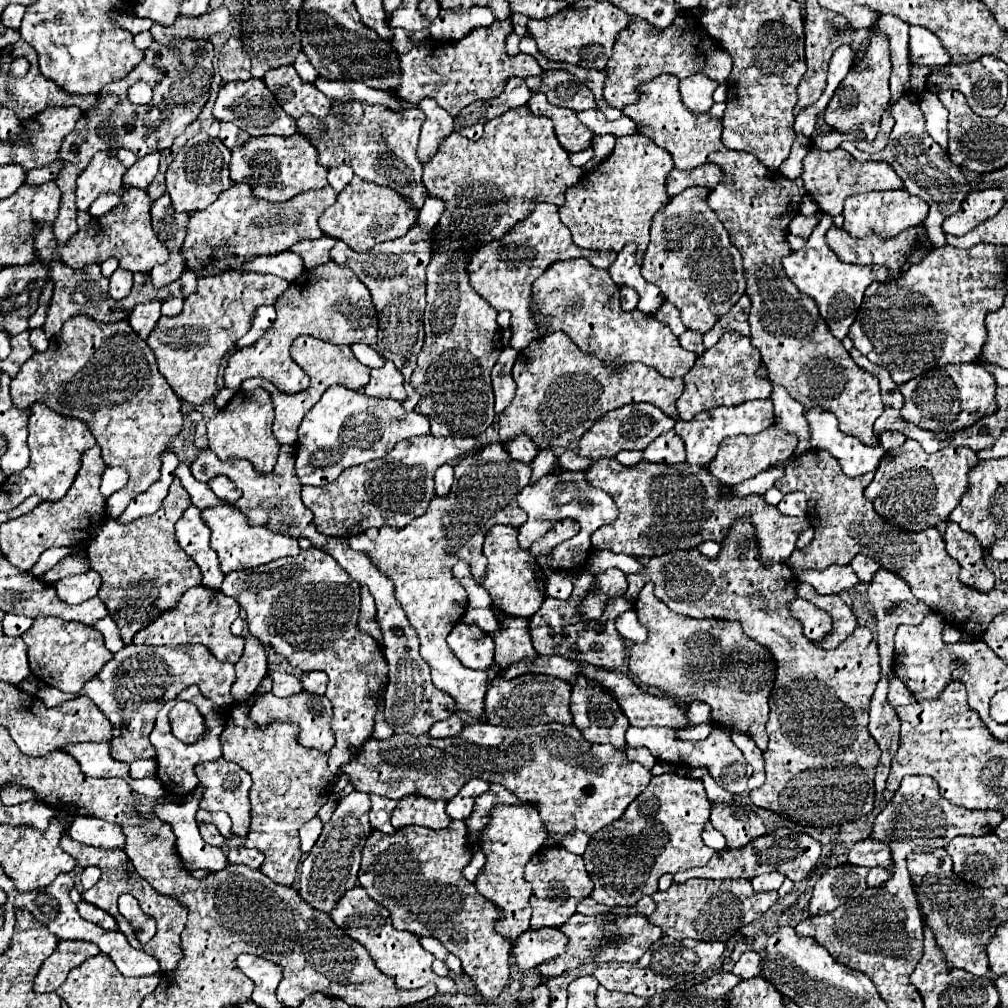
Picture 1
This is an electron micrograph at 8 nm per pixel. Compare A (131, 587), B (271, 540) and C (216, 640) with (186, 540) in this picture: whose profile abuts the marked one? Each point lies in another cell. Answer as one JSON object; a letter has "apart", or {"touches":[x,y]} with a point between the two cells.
{"A":{"touches":[183,549]},"B":{"touches":[209,543]},"C":{"touches":[209,587]}}

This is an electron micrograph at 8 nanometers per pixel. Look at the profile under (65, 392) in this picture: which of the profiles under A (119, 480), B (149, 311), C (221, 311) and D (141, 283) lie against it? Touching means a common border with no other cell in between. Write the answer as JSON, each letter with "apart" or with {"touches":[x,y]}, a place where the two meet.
{"A":{"touches":[124,485]},"B":{"touches":[135,330]},"C":{"touches":[159,371]},"D":{"touches":[90,318]}}

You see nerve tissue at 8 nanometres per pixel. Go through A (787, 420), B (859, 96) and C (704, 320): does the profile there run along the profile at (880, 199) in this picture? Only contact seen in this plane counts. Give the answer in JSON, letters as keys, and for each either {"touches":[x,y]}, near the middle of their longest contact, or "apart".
{"A":"apart","B":"apart","C":"apart"}

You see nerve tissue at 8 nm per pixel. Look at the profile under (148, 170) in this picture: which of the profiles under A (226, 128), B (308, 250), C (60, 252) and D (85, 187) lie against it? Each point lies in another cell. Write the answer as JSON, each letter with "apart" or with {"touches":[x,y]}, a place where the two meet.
{"A":"apart","B":"apart","C":{"touches":[134,188]},"D":{"touches":[122,177]}}

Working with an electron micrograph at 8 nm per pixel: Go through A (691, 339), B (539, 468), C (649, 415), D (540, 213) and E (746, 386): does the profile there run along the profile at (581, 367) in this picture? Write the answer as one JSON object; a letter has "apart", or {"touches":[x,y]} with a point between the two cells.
{"A":"apart","B":{"touches":[548,447]},"C":{"touches":[626,405]},"D":{"touches":[529,343]},"E":{"touches":[679,397]}}

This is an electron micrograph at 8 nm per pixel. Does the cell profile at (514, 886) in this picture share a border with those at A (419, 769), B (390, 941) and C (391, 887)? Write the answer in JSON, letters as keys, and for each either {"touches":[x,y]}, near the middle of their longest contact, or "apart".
{"A":{"touches":[543,822]},"B":"apart","C":{"touches":[496,908]}}

